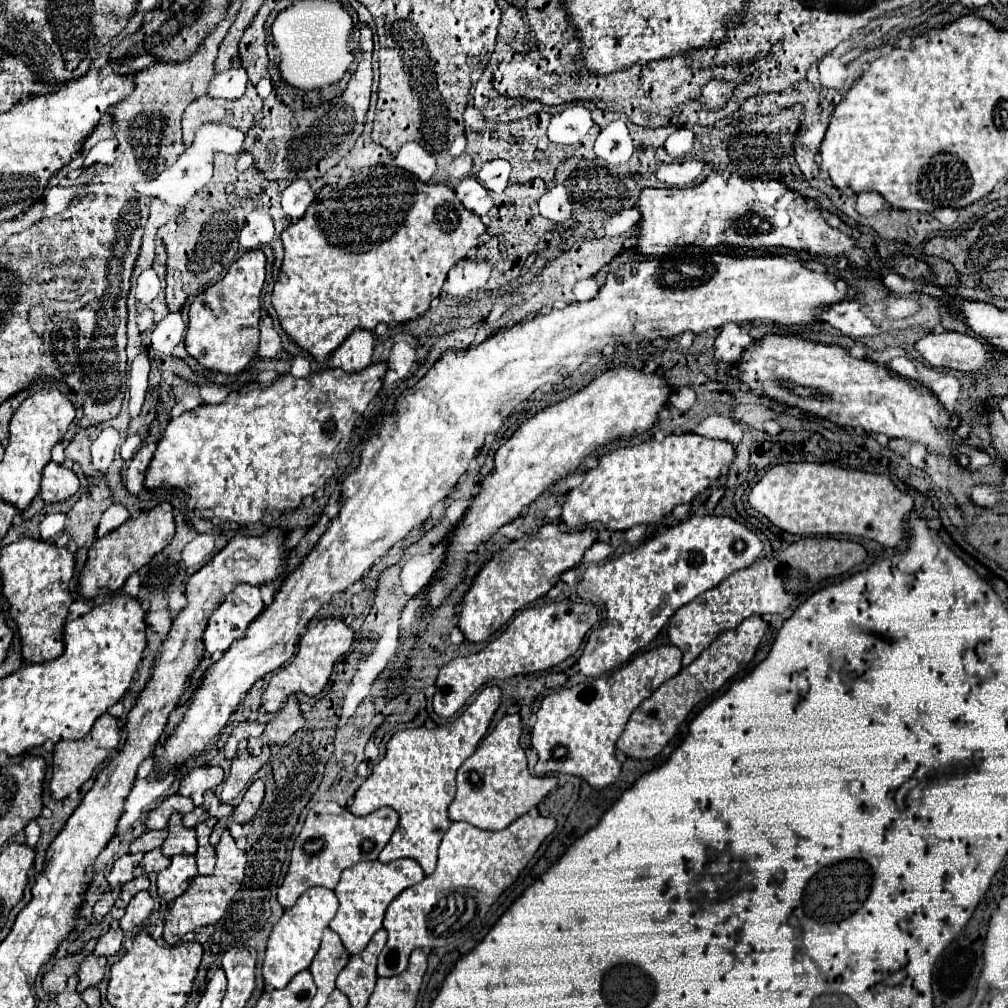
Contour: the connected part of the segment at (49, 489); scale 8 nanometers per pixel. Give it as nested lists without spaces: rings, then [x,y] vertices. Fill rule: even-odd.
[[[50,462],[44,468],[44,476],[42,476],[42,488],[40,488],[40,496],[46,504],[52,502],[62,502],[68,500],[72,494],[78,492],[78,478],[72,470],[68,470],[62,464]]]

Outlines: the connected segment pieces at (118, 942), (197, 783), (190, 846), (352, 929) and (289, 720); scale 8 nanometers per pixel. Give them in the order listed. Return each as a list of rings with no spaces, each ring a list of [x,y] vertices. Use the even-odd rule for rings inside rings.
[[[114,920],[110,930],[104,936],[98,938],[98,944],[94,948],[94,956],[114,956],[114,954],[118,954],[120,946],[122,946],[122,936],[124,936],[124,932],[120,930],[118,922]]]
[[[202,766],[194,768],[190,774],[186,774],[180,782],[180,794],[188,796],[194,800],[196,806],[202,804],[202,794],[206,790],[216,788],[224,780],[224,770],[222,768],[212,768],[212,766]]]
[[[174,812],[168,822],[168,838],[162,844],[162,854],[172,858],[176,854],[196,854],[196,832],[182,824],[182,814]]]
[[[400,858],[390,864],[382,862],[358,862],[342,872],[342,878],[336,886],[336,896],[340,900],[338,914],[330,922],[330,928],[340,936],[342,944],[350,954],[360,954],[370,938],[382,928],[382,918],[388,904],[408,886],[418,884],[424,878],[420,864],[412,858]]]
[[[290,696],[286,700],[286,704],[282,706],[282,710],[276,714],[276,718],[272,718],[266,728],[264,734],[260,738],[250,738],[248,740],[248,752],[250,754],[258,754],[262,746],[274,746],[274,744],[286,744],[300,728],[304,726],[304,718],[300,714],[298,708],[298,700],[294,696]]]

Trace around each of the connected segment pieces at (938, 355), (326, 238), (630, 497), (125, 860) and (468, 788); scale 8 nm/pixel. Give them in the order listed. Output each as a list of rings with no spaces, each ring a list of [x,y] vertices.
[[[960,332],[926,334],[914,344],[914,348],[932,366],[952,368],[960,372],[970,372],[970,370],[986,372],[994,360],[990,350],[982,346],[980,340]]]
[[[378,166],[372,170],[362,170],[358,174],[354,174],[346,186],[324,186],[320,190],[320,194],[316,196],[316,200],[310,204],[308,212],[304,214],[302,220],[298,220],[296,224],[290,224],[284,232],[282,232],[282,242],[284,242],[284,262],[280,268],[280,276],[274,284],[272,290],[272,306],[278,314],[280,326],[282,330],[306,352],[310,352],[318,362],[324,362],[356,328],[364,328],[364,330],[374,330],[380,322],[406,322],[412,320],[416,316],[422,316],[428,308],[432,298],[436,298],[442,290],[442,284],[450,272],[450,268],[468,256],[468,252],[472,248],[476,248],[480,244],[480,236],[486,232],[482,220],[466,210],[462,206],[462,202],[456,198],[454,190],[446,184],[426,184],[420,182],[416,176],[412,176],[410,172],[402,170],[402,168],[386,168],[386,166]]]
[[[668,434],[662,442],[650,440],[630,448],[616,448],[600,458],[598,466],[592,468],[584,482],[570,490],[566,504],[562,506],[562,520],[568,528],[578,528],[590,522],[602,522],[608,530],[630,530],[636,524],[658,522],[674,510],[678,504],[692,502],[704,492],[712,480],[720,476],[720,468],[734,458],[734,444],[726,440],[710,440],[698,434]]]
[[[126,854],[114,862],[114,866],[108,874],[108,884],[110,884],[110,888],[116,888],[116,886],[130,882],[132,878],[134,878],[134,864],[132,864],[132,856]]]
[[[506,714],[478,744],[476,752],[460,766],[456,778],[456,798],[448,808],[450,820],[462,820],[484,830],[502,830],[534,808],[550,790],[556,788],[556,778],[532,778],[526,766],[526,754],[520,748],[520,734],[520,716]]]

